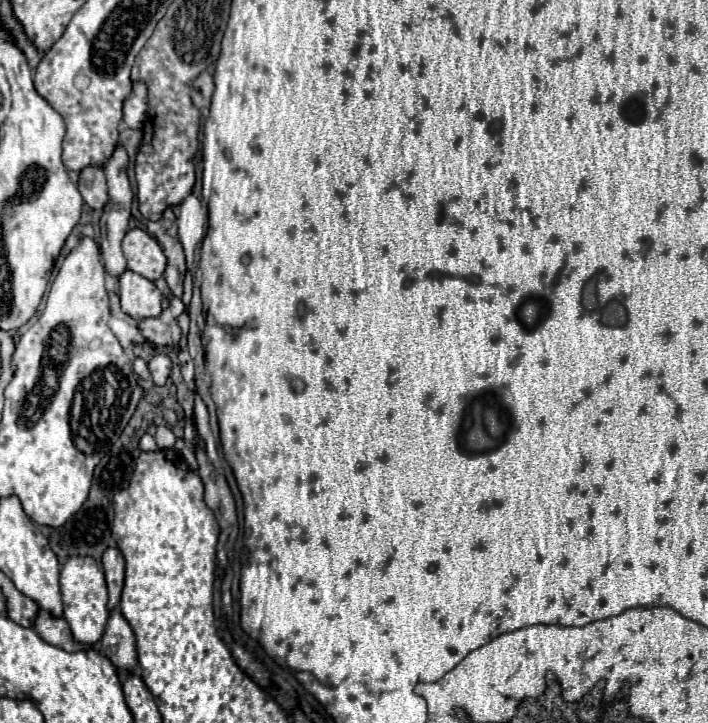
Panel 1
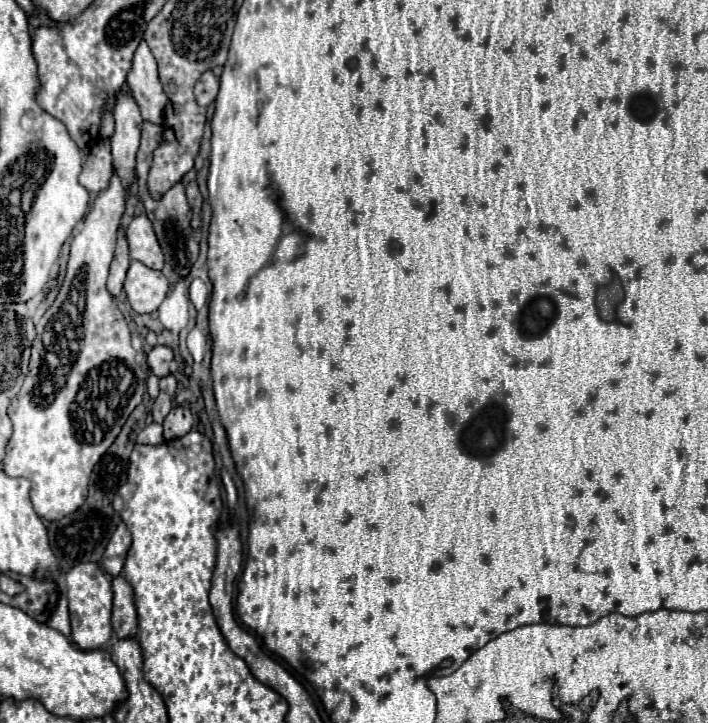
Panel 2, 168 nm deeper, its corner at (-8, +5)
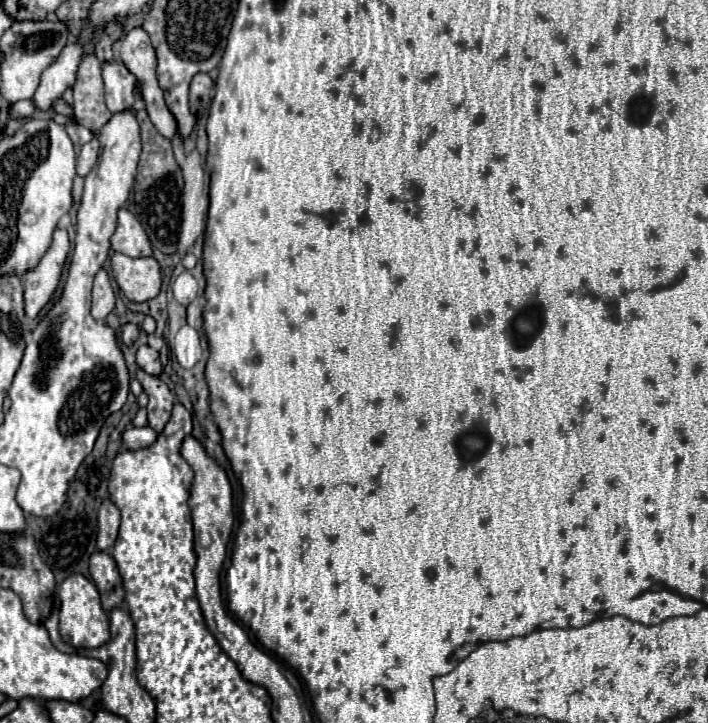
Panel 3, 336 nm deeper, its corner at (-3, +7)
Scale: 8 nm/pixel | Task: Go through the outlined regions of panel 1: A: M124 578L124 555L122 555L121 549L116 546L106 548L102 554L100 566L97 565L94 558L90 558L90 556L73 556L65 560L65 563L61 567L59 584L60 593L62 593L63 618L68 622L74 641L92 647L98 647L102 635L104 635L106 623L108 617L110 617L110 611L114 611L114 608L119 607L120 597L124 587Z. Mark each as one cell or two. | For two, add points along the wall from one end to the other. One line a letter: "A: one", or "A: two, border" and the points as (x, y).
A: two, border (100, 566), (105, 579), (108, 597), (106, 604), (109, 611)

